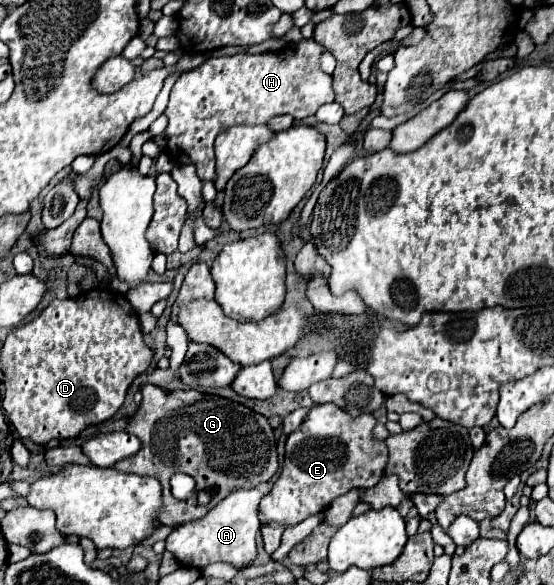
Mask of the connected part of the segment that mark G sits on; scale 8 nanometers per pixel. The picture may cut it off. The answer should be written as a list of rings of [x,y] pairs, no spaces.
[[[144,385],[142,387],[142,403],[138,405],[138,411],[130,417],[128,433],[134,433],[138,439],[142,439],[142,449],[134,457],[126,457],[126,461],[118,461],[114,469],[122,473],[136,473],[136,475],[148,475],[156,477],[162,483],[162,509],[158,511],[158,521],[170,527],[176,527],[186,521],[200,519],[210,507],[202,507],[196,503],[196,495],[188,497],[184,501],[172,497],[170,493],[170,477],[178,471],[188,473],[196,481],[196,493],[208,491],[212,495],[212,507],[222,501],[230,491],[234,489],[252,489],[258,483],[270,481],[270,477],[278,469],[278,455],[276,455],[276,441],[274,431],[268,423],[268,419],[260,413],[250,411],[248,407],[234,403],[230,399],[200,393],[196,389],[176,389],[170,393],[164,393],[156,385]]]

